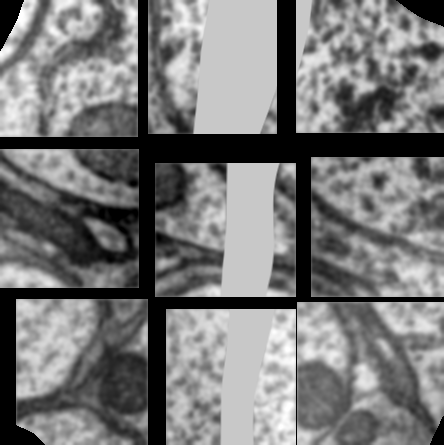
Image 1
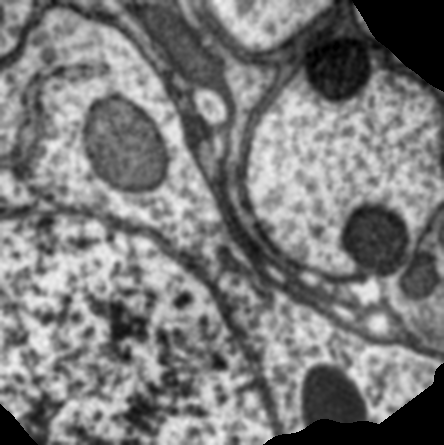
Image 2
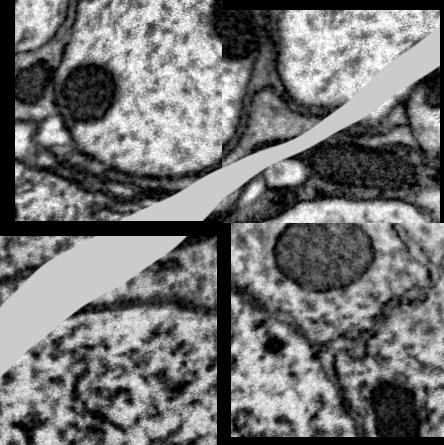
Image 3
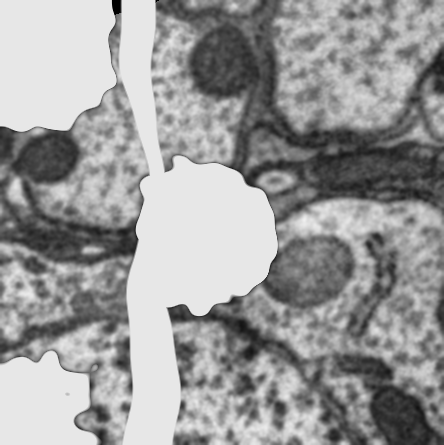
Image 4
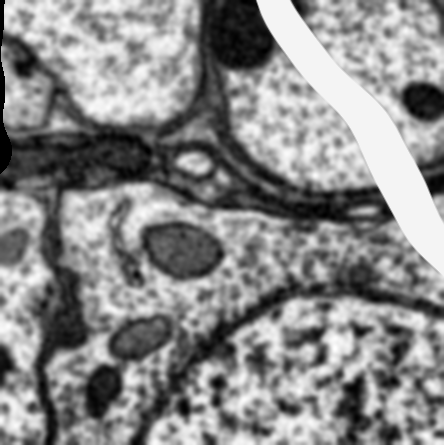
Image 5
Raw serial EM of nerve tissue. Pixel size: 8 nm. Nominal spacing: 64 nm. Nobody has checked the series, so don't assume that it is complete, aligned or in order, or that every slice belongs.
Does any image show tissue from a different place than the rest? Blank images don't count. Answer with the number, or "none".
none

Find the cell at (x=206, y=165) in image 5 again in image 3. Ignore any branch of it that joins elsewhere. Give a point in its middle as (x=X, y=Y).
(x=282, y=171)

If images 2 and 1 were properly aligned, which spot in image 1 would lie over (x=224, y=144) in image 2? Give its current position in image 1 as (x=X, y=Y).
(x=170, y=269)

